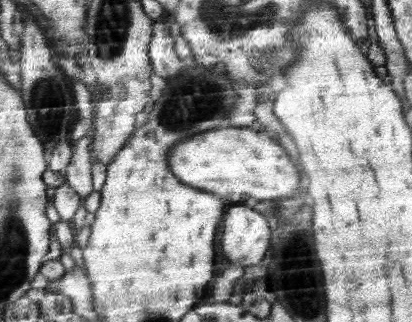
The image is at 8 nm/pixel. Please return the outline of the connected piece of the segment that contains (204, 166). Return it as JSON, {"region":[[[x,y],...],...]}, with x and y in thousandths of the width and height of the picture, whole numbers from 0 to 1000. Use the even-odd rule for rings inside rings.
{"region":[[[551,394],[437,441],[432,466],[422,466],[417,525],[461,578],[539,602],[539,615],[558,615],[558,627],[587,627],[714,609],[728,590],[728,571],[740,571],[718,522],[677,435],[658,419],[604,394]]]}

